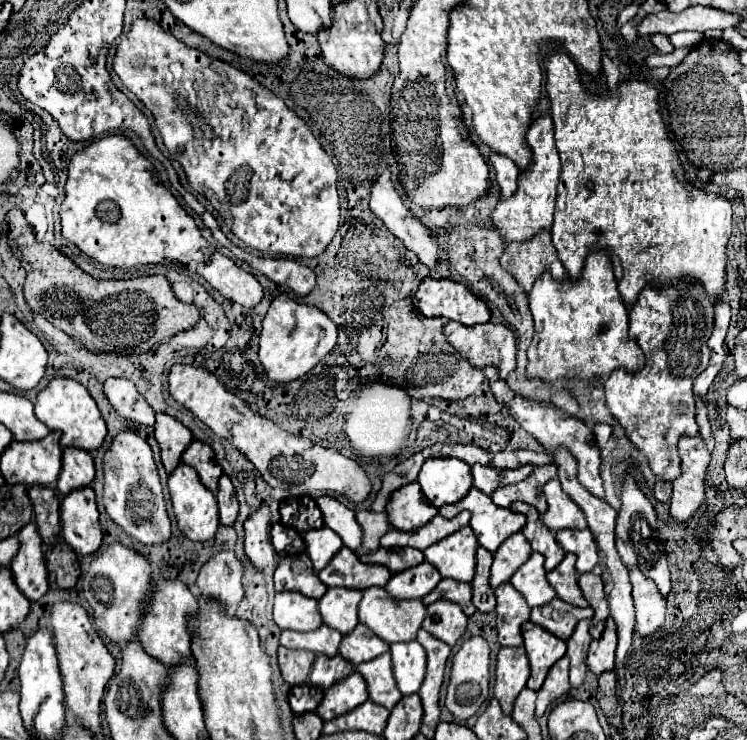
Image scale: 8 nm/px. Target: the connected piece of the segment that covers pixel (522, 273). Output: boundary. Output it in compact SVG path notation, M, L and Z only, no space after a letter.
M546 230L526 244L514 242L506 246L500 258L500 264L502 264L502 270L510 272L516 278L524 294L530 294L534 282L544 272L550 272L554 280L560 280L566 276L566 270L556 254L556 248L552 246L550 232Z

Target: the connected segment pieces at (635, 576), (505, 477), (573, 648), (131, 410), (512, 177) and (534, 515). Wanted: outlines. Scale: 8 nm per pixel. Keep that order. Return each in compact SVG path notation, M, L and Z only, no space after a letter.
M638 568L630 570L632 598L636 606L636 636L648 636L664 624L666 600L660 596L658 588L650 578L646 578Z
M474 464L472 466L472 476L474 476L474 486L478 490L482 490L484 494L492 494L494 490L502 488L502 486L508 486L508 484L516 484L516 482L522 482L524 478L528 478L532 474L532 466L526 464L522 468L516 468L516 470L496 470L496 468L490 468L490 466L480 466L480 464Z
M582 620L578 622L574 634L566 640L568 644L568 656L570 656L570 686L578 688L586 676L586 650L592 642L592 636L588 632L590 628L590 620Z
M108 378L104 380L104 394L110 400L112 408L126 420L142 426L154 426L154 410L136 390L130 380Z
M496 152L490 154L490 162L496 170L496 182L500 186L500 202L508 200L510 196L514 196L516 192L516 182L518 182L518 166L514 166L514 162L510 158L504 158Z
M514 502L514 504L510 506L510 510L520 512L520 514L524 514L524 516L528 518L526 526L522 528L522 534L524 534L526 540L530 542L532 550L534 550L534 552L540 552L540 554L546 558L544 568L546 568L546 570L554 570L554 568L562 562L564 550L558 546L558 542L554 540L552 532L542 524L538 510L536 510L534 506L530 506L530 504L524 504L524 502Z

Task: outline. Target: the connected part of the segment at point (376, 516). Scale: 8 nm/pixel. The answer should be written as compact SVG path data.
M360 510L356 512L356 520L364 532L362 546L356 550L358 556L374 552L380 548L380 538L390 530L388 516L384 512L372 512L372 510Z

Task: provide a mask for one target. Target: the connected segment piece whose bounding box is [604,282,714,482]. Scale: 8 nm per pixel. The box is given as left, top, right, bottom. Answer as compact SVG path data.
M678 282L662 290L646 286L630 310L630 336L642 348L646 364L636 374L626 374L624 370L610 374L604 388L606 408L624 428L628 440L646 456L658 480L672 482L678 478L678 440L682 436L698 436L692 382L708 366L710 352L706 342L712 328L712 300L694 282Z

